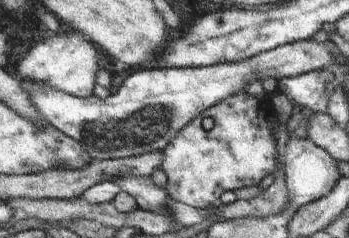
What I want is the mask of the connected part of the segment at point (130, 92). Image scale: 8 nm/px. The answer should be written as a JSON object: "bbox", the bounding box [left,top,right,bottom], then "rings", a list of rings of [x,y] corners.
{"bbox":[19,38,333,161],"rings":[[[311,38],[295,43],[286,43],[235,63],[216,63],[200,68],[141,68],[139,72],[133,72],[131,76],[127,75],[123,83],[103,99],[93,96],[73,97],[35,80],[21,79],[19,82],[28,93],[30,100],[34,101],[35,109],[42,113],[43,119],[51,127],[58,129],[72,140],[78,141],[92,160],[103,161],[104,159],[123,159],[152,151],[163,151],[163,148],[166,148],[167,144],[173,140],[175,134],[195,116],[229,96],[245,92],[247,84],[261,83],[265,78],[279,81],[284,77],[327,70],[327,67],[332,63],[333,60],[331,60],[324,44],[316,43]]]}

